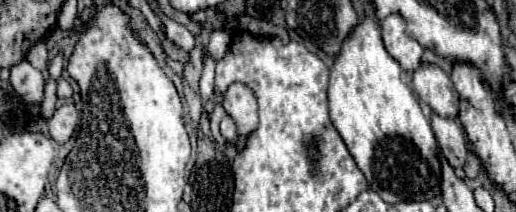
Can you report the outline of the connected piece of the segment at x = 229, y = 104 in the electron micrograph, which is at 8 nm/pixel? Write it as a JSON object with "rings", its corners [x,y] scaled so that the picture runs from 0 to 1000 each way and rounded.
{"rings":[[[457,382],[434,429],[430,495],[434,495],[438,533],[461,590],[457,703],[465,712],[477,684],[477,646],[500,599],[500,476],[496,476],[496,448],[477,392]]]}

